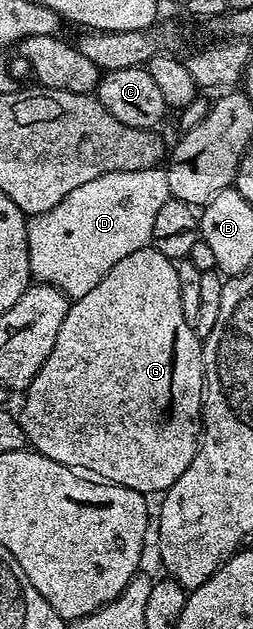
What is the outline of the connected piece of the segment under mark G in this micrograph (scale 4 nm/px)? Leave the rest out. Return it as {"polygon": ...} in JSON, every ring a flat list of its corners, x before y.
{"polygon":[[151,246,142,250,134,250,134,254,126,254,126,258,122,258,118,266,114,266,114,270,110,270,110,274,106,274,106,278,102,278,102,282,98,282,94,290,90,290,90,294,72,300,69,303,66,318,62,318,58,338,54,338,54,350,50,350,50,358,42,362,42,370,34,374,23,396,24,409,18,412,18,419,20,425,24,427,25,441,46,458,67,468,77,469,81,473,91,474,101,481,117,484,135,492,163,494,170,486,174,486,174,482,182,478,186,466,194,462,194,454,200,449,204,406,204,349,195,327,188,324,186,314,182,314,182,294,178,286,176,264,170,258,166,258,166,254,162,254]]}

